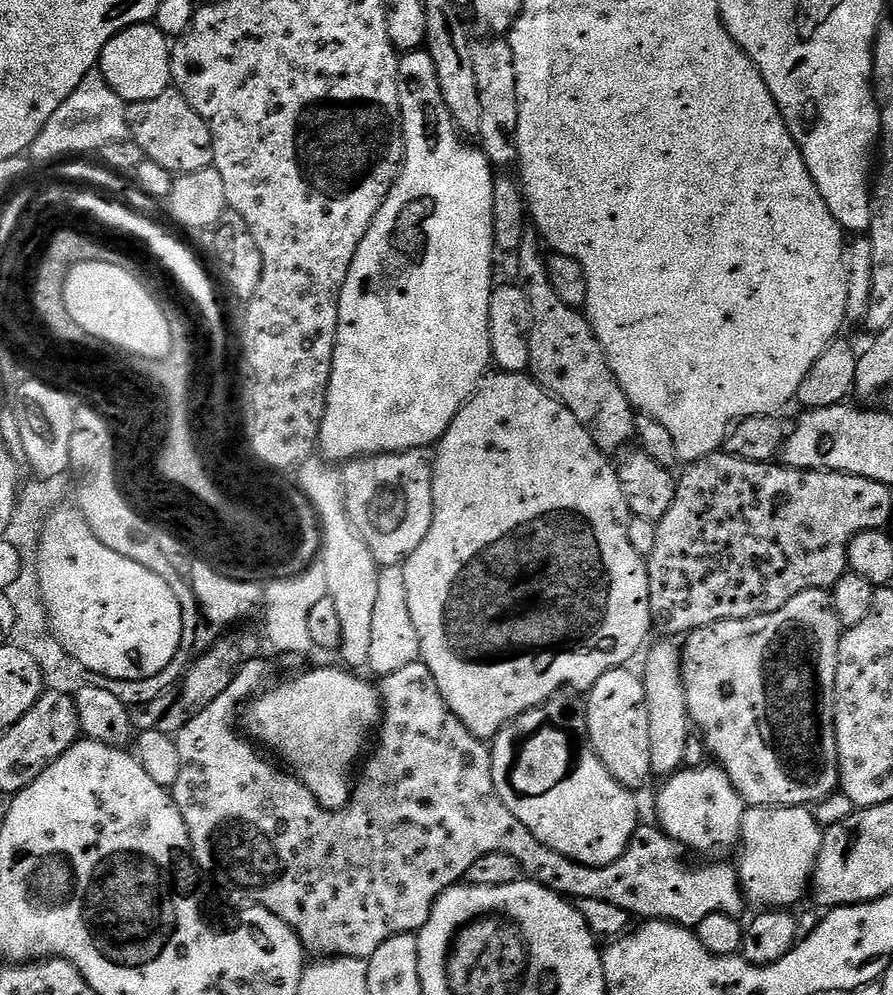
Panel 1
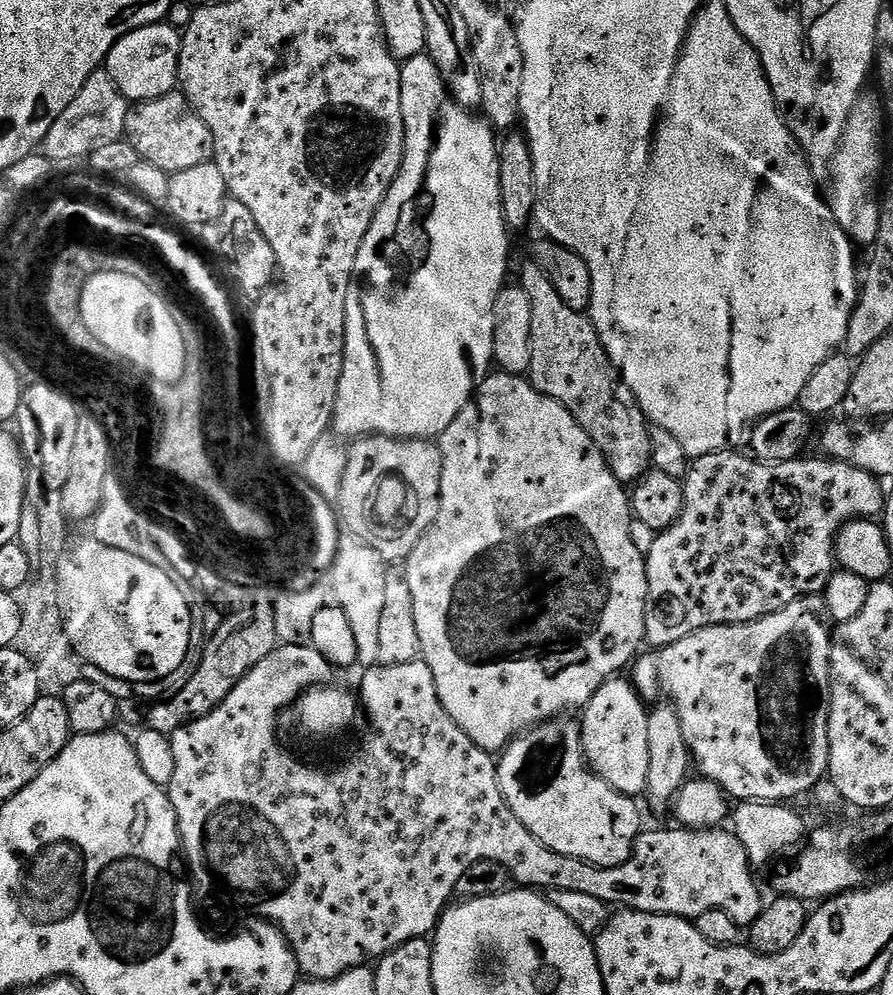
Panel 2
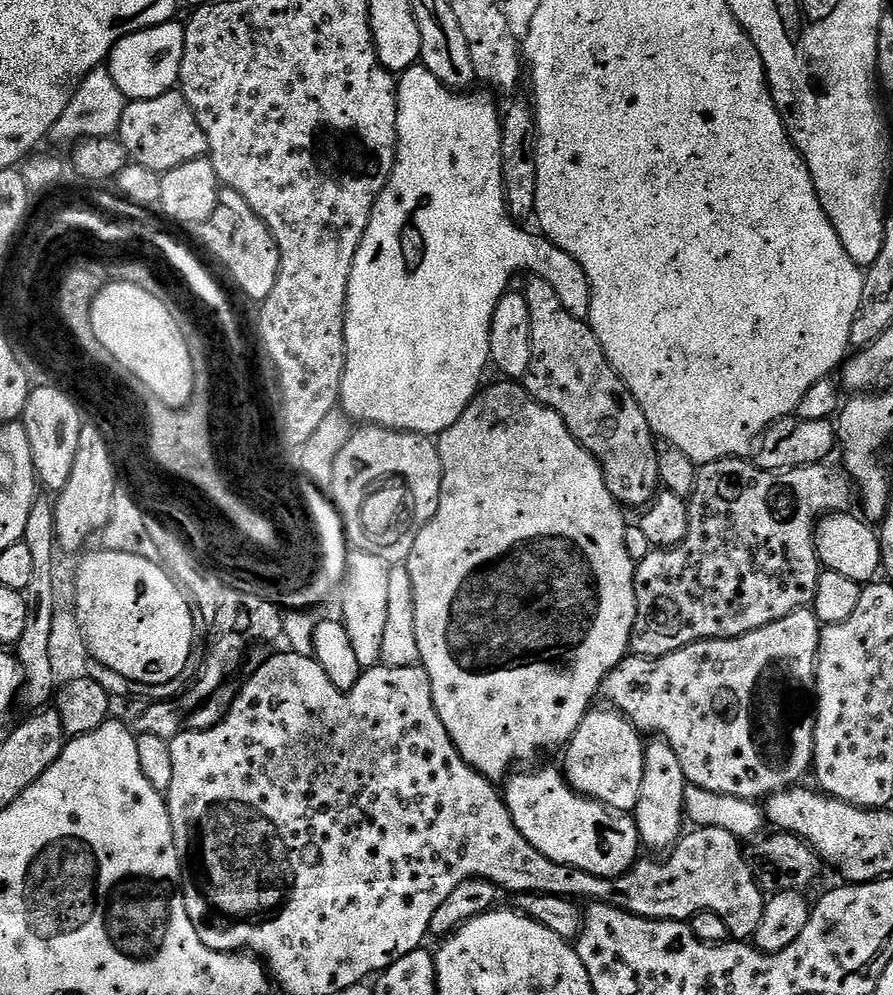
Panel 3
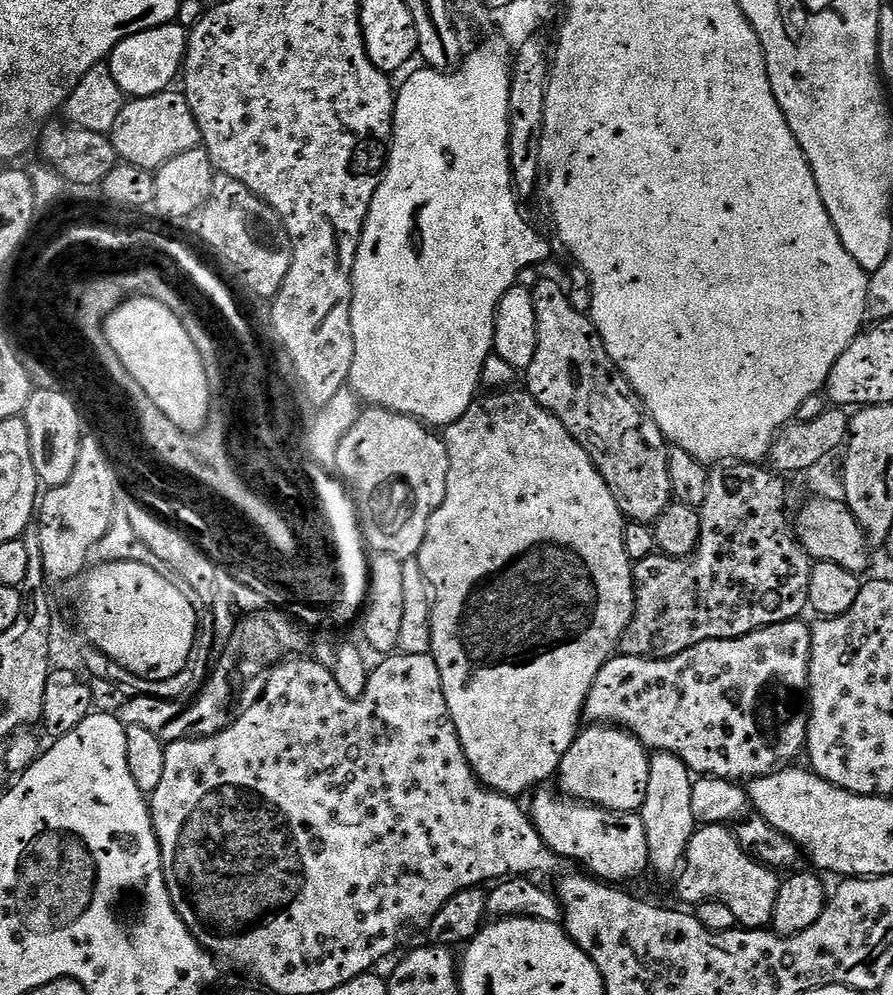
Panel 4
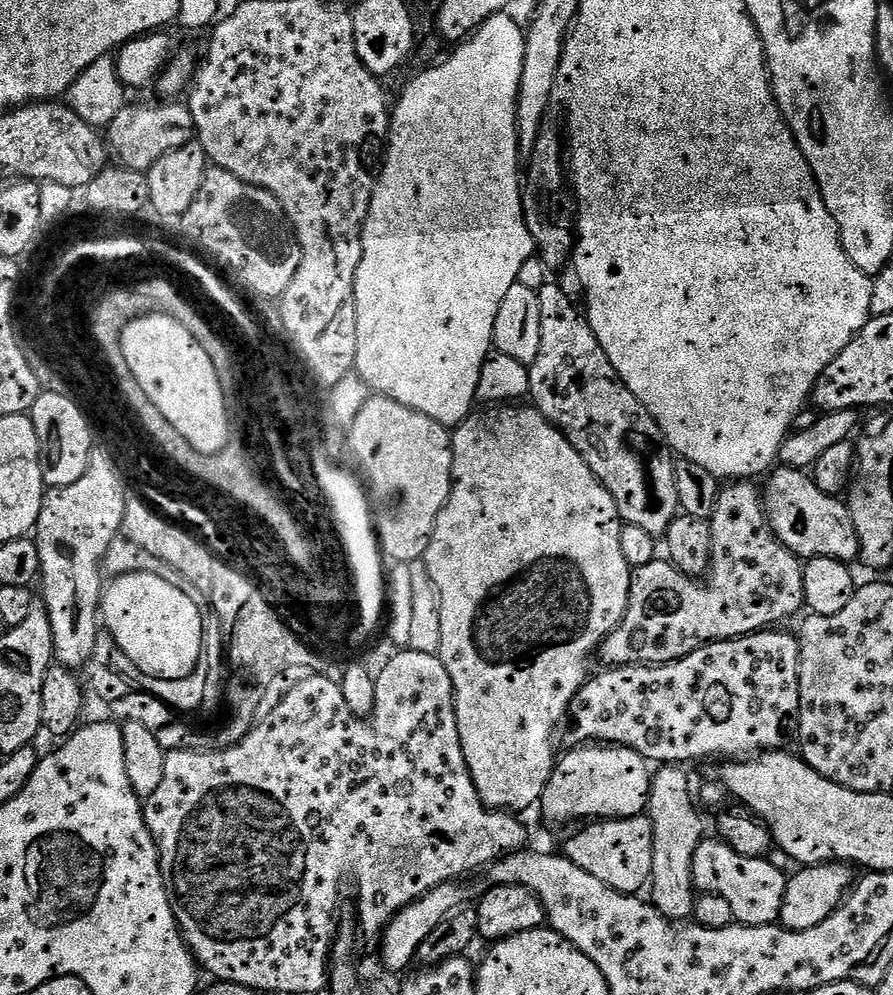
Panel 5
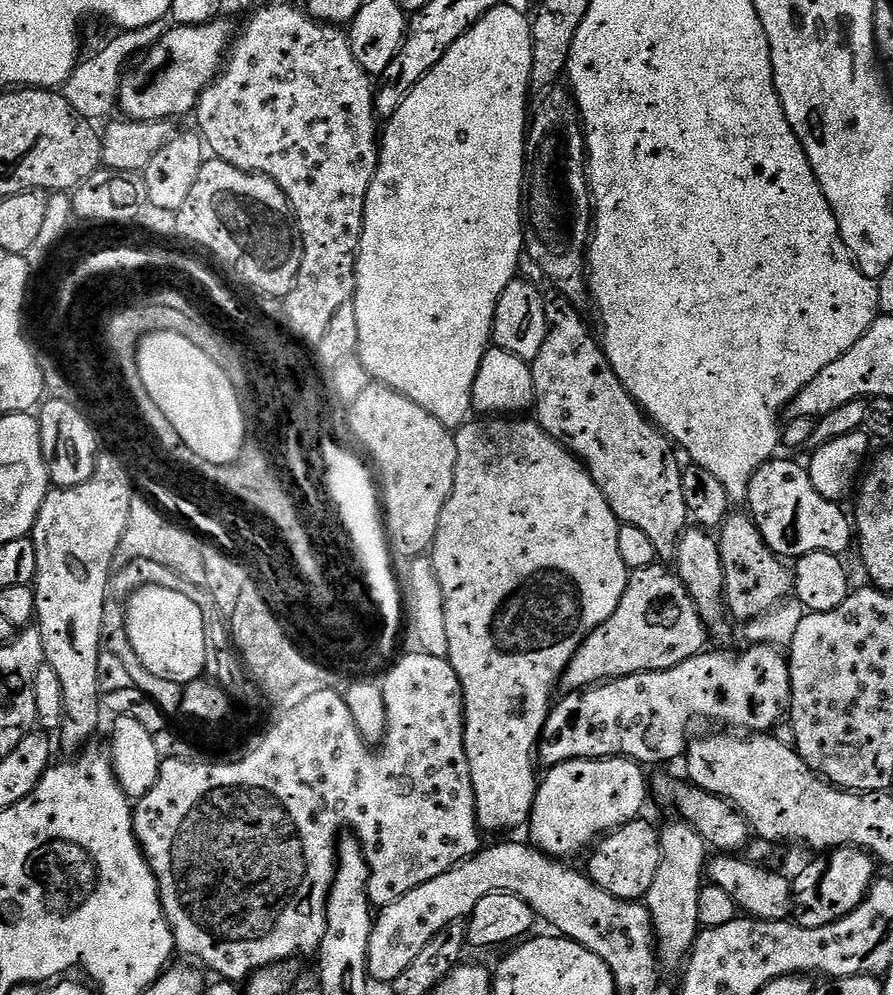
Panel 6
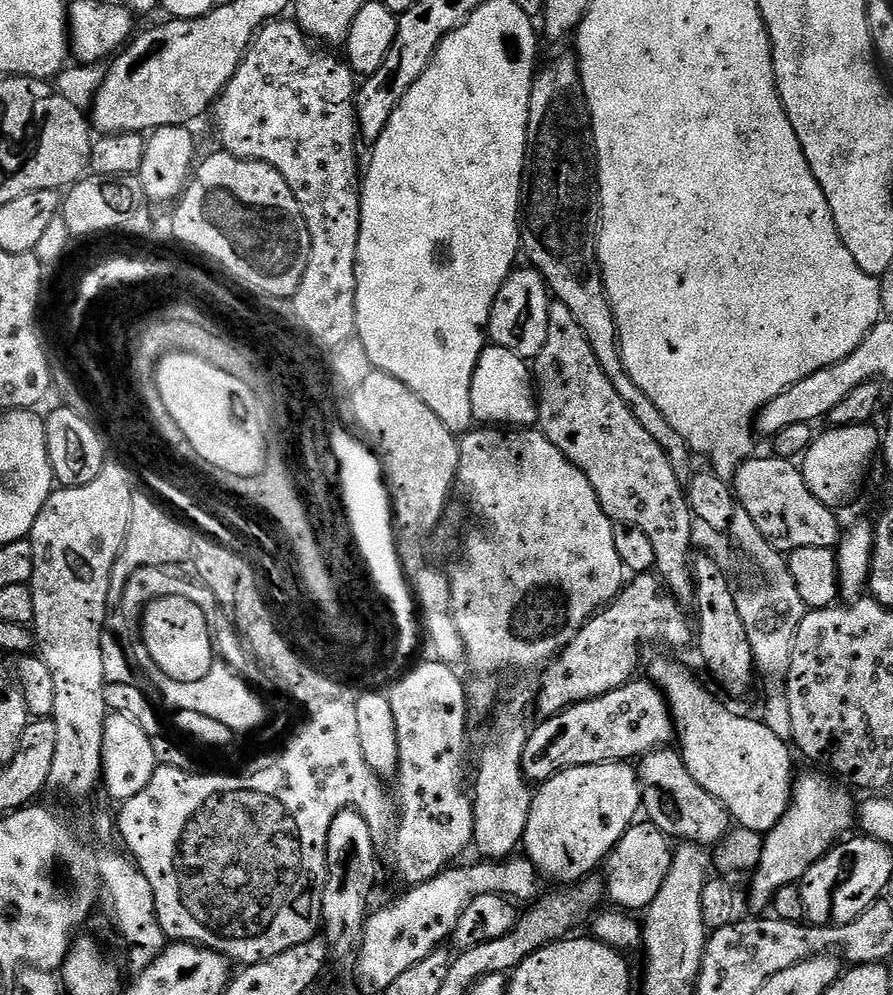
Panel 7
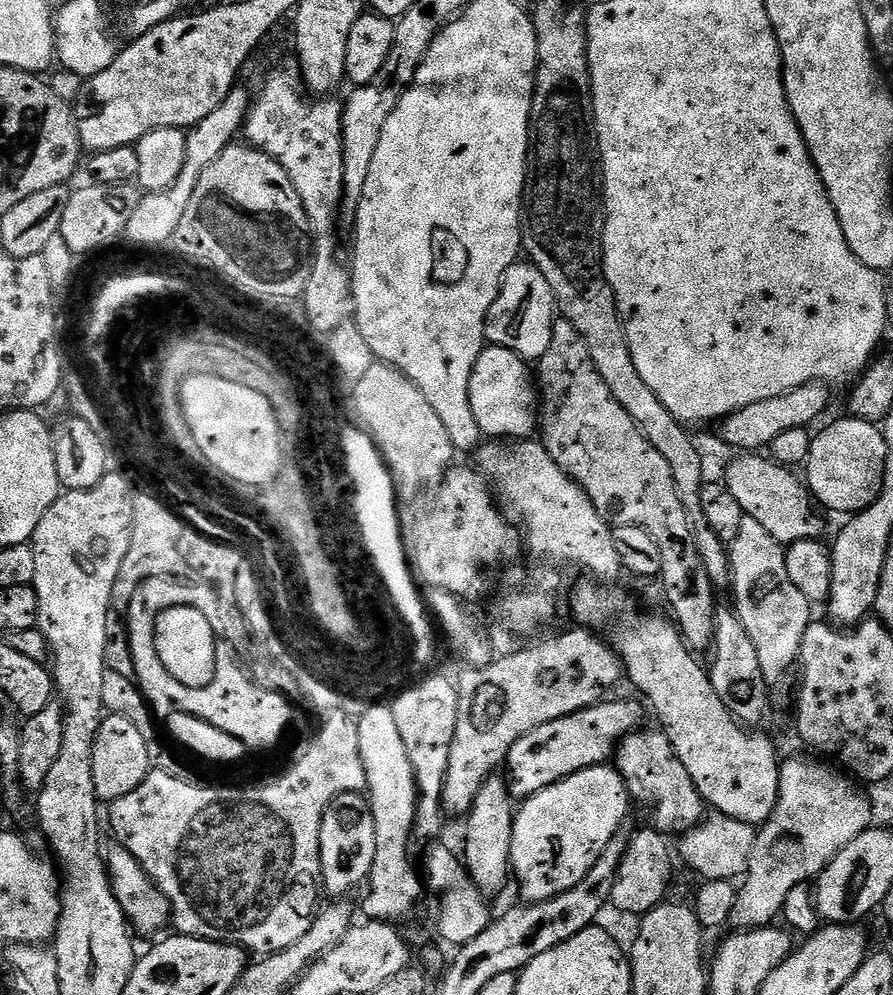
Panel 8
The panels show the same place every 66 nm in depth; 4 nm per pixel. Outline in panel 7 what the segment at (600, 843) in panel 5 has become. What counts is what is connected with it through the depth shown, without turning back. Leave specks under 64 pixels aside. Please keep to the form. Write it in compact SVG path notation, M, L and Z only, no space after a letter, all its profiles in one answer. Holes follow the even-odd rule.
M647 822L633 824L626 830L626 834L622 834L606 861L607 899L613 900L617 909L629 914L643 913L650 906L650 902L658 898L658 890L662 890L662 882L666 882L666 874L670 874L673 851L673 841L666 834L662 834L658 826Z

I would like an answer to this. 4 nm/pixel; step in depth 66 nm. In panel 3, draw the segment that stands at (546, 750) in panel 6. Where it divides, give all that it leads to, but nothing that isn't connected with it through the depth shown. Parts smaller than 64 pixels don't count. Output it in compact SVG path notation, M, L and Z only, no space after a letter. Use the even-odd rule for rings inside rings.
M811 607L800 608L794 614L790 614L786 618L782 618L778 622L774 622L770 626L762 626L762 630L754 630L753 632L747 632L741 636L735 636L729 640L699 640L693 644L687 644L682 650L674 650L670 654L665 656L637 656L635 654L629 654L625 656L623 662L616 667L612 673L609 674L604 680L604 687L602 689L602 696L605 696L605 701L611 702L616 705L632 722L640 729L644 734L659 734L664 737L672 746L676 749L677 754L680 756L680 761L683 762L688 774L688 779L697 788L706 788L711 792L719 792L721 796L736 796L740 800L750 800L753 802L759 801L761 798L767 798L774 792L781 792L787 789L789 786L796 786L801 783L800 780L804 775L811 773L814 768L814 761L816 758L816 663L818 662L820 654L820 632L822 625L820 620L816 617L815 611Z

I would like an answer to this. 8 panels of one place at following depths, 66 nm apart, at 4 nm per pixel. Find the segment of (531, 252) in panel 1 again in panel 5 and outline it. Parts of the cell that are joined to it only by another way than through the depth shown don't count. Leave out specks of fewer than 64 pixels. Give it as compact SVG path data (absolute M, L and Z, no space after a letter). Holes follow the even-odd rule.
M556 284L539 285L538 314L542 314L542 346L538 346L538 358L528 368L531 403L557 428L563 436L586 458L586 466L594 470L600 484L614 498L618 514L625 524L633 524L657 538L667 537L670 522L680 512L678 482L676 481L676 460L664 431L654 418L630 394L630 390L618 379L618 370L610 366L606 350L594 338L587 315L576 309L576 304Z

